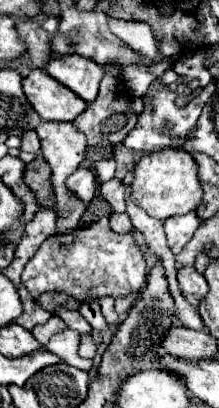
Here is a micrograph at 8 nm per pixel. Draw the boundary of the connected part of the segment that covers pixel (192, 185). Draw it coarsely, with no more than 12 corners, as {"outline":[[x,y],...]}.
{"outline":[[142,154],[130,198],[158,220],[202,200],[194,158]]}

